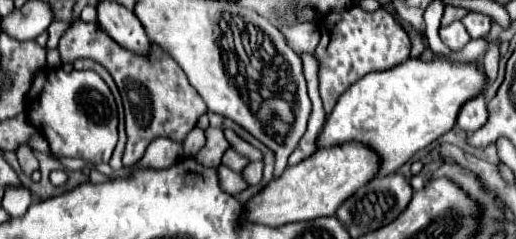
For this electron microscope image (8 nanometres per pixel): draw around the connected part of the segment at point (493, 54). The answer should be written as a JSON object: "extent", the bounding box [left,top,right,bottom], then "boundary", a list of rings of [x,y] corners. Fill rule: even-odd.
{"extent":[483,41,499,83],"boundary":[[[491,41],[485,55],[483,55],[483,69],[487,73],[489,83],[497,77],[497,63],[499,63],[499,43]]]}

